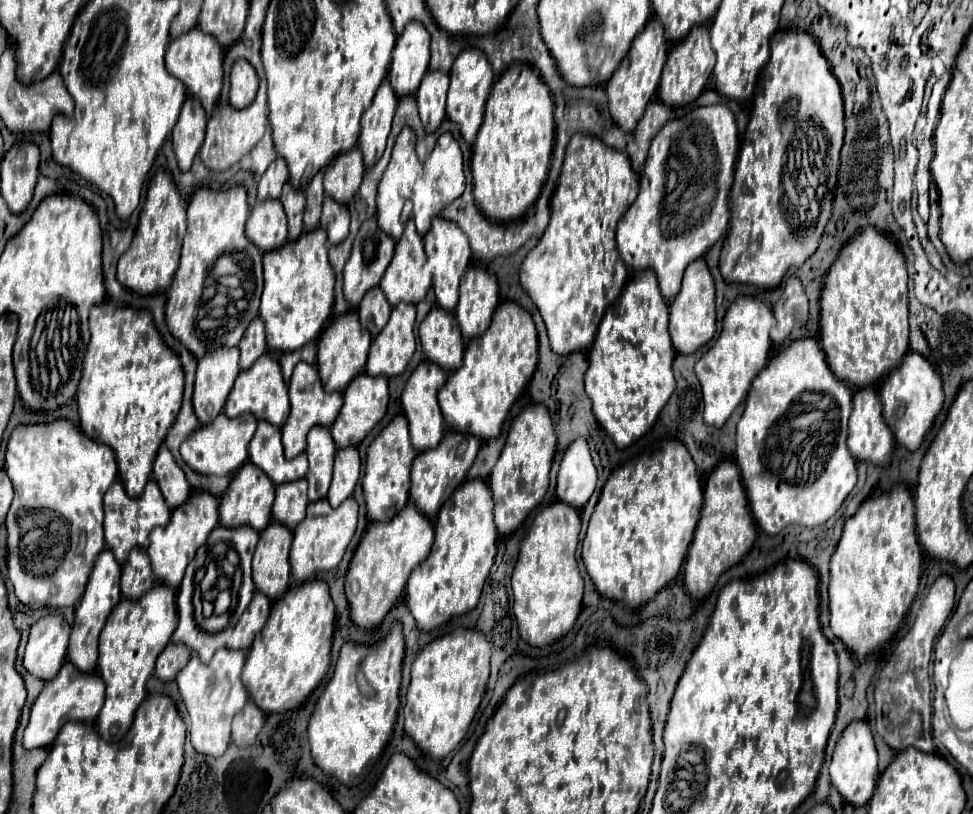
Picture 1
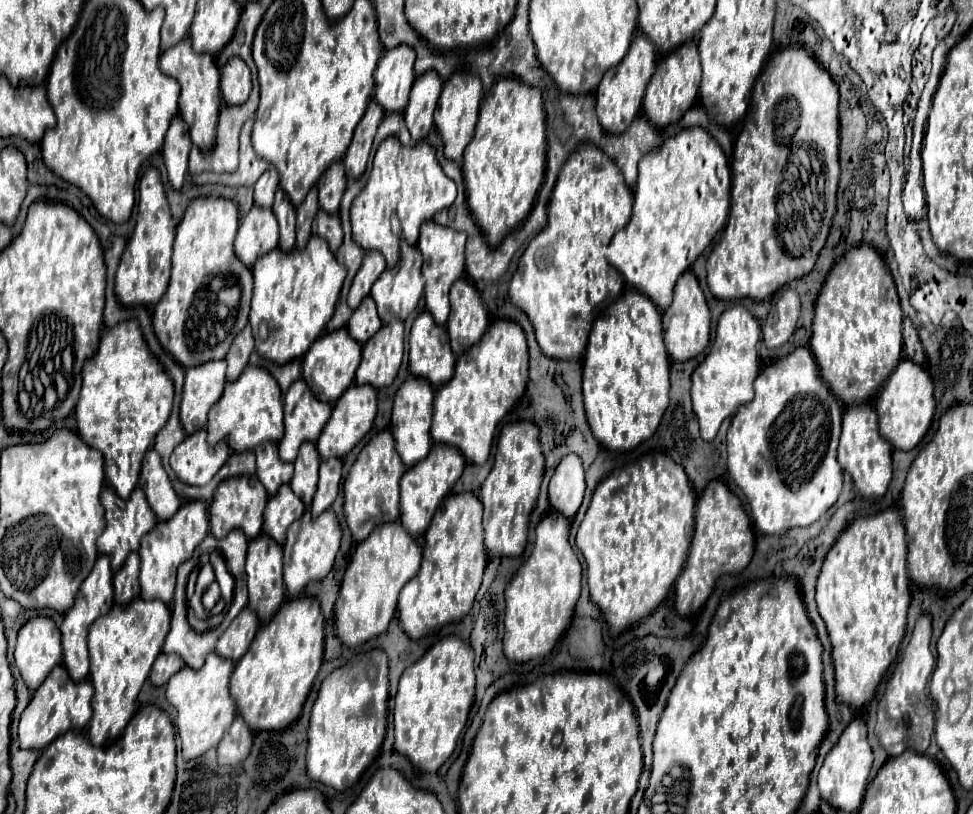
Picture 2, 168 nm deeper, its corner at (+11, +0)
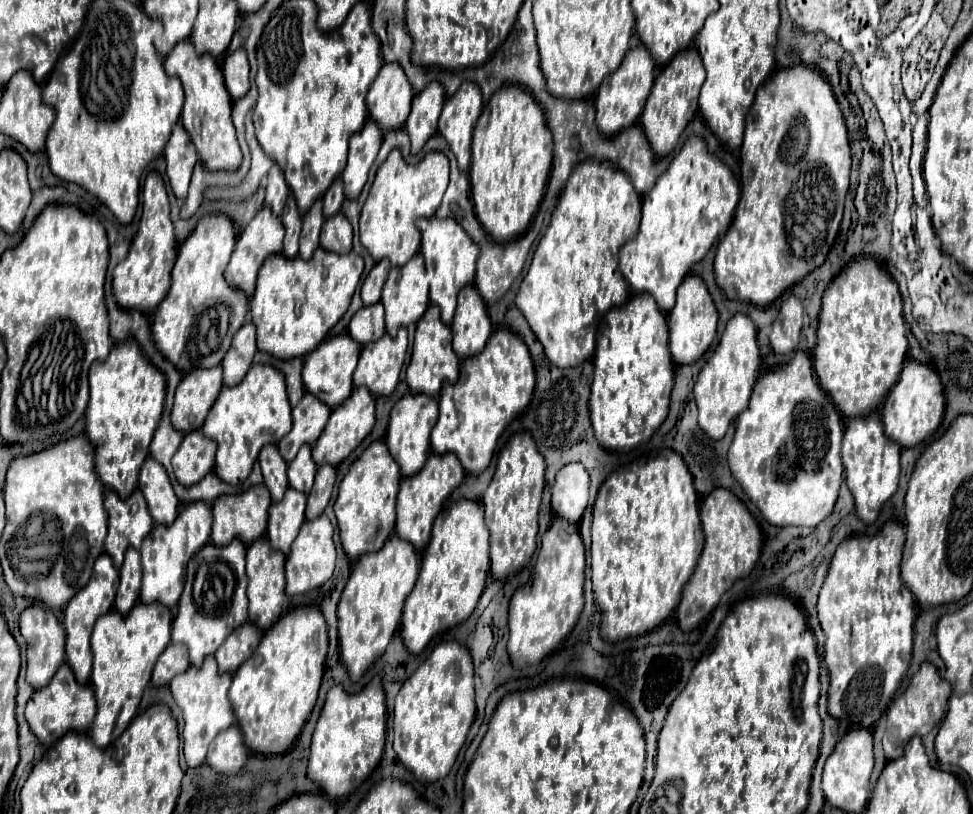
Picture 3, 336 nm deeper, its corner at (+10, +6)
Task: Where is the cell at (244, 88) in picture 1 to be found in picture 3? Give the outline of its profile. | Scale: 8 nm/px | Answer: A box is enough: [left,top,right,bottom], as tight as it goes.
[223,49,249,101]

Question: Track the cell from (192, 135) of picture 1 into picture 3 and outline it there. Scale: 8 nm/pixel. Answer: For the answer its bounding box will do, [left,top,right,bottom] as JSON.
[165,121,197,201]

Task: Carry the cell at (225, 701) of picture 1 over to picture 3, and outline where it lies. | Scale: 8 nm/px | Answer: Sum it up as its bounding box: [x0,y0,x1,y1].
[171,655,235,767]

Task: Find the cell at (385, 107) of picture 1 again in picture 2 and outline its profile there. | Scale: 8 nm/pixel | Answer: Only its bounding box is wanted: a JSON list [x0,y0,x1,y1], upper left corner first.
[344,101,384,179]

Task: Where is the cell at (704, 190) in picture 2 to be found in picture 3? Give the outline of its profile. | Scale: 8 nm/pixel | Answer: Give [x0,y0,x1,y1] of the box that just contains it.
[619,135,739,311]

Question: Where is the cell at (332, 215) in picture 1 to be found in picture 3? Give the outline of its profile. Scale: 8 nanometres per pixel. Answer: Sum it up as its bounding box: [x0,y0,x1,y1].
[321,213,353,255]

